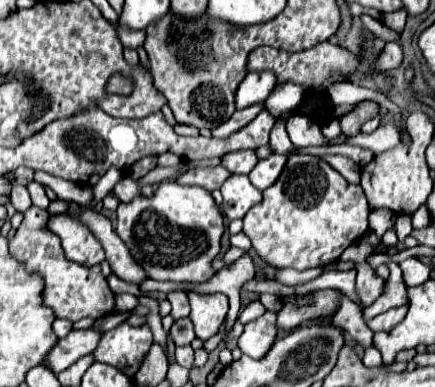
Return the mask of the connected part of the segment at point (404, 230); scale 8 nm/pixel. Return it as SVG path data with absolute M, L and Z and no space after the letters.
M398 215L398 217L396 217L394 227L398 240L400 242L404 242L406 237L408 237L413 230L411 216Z

